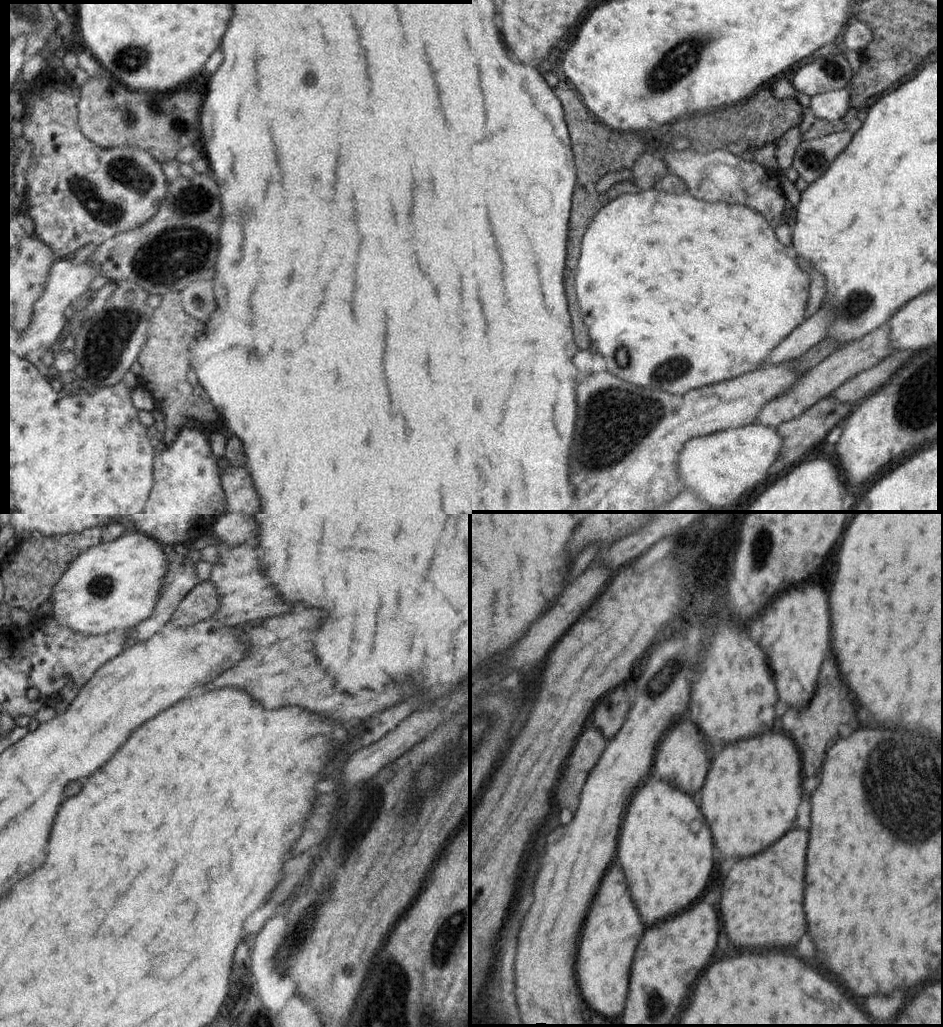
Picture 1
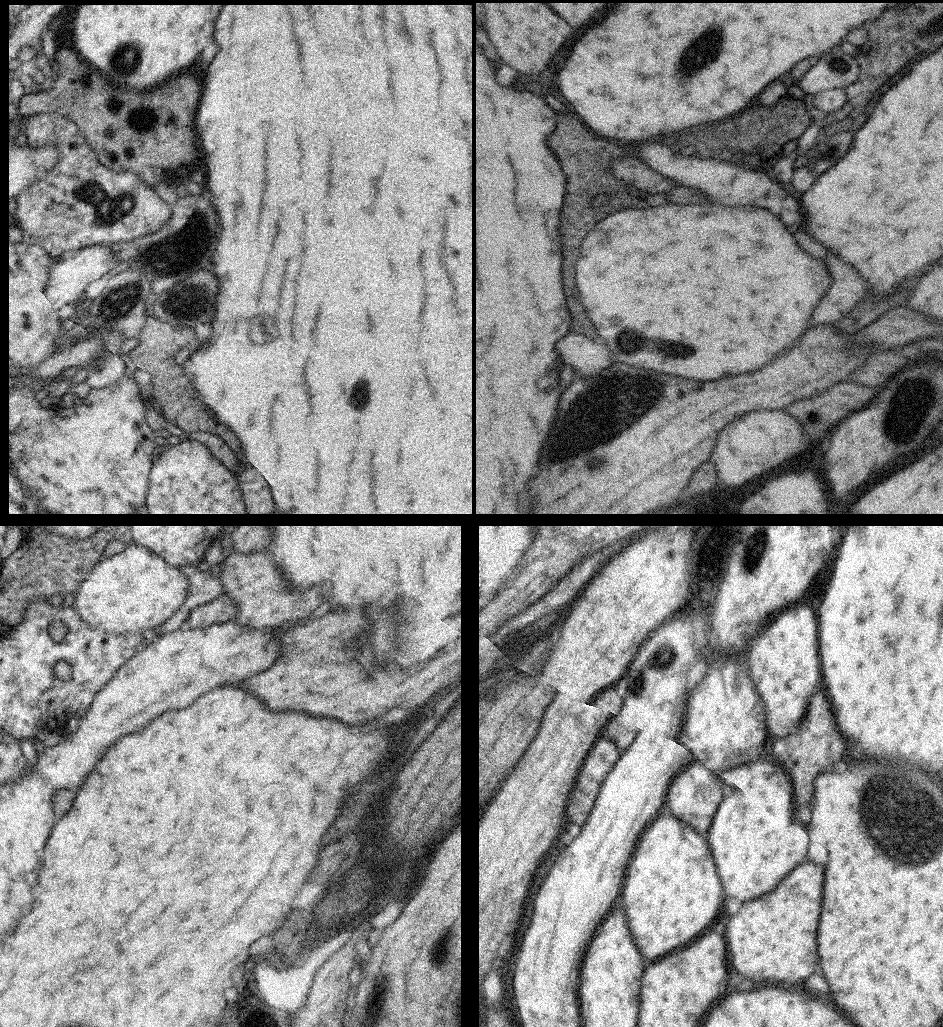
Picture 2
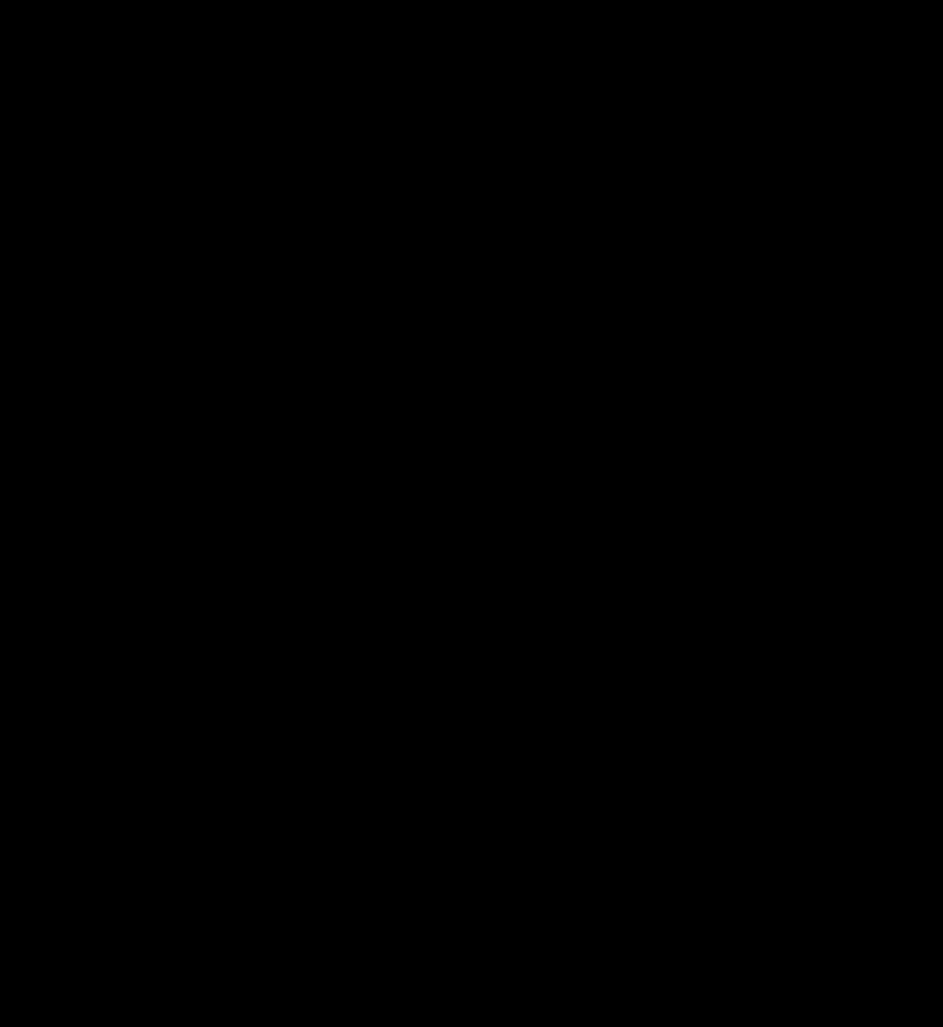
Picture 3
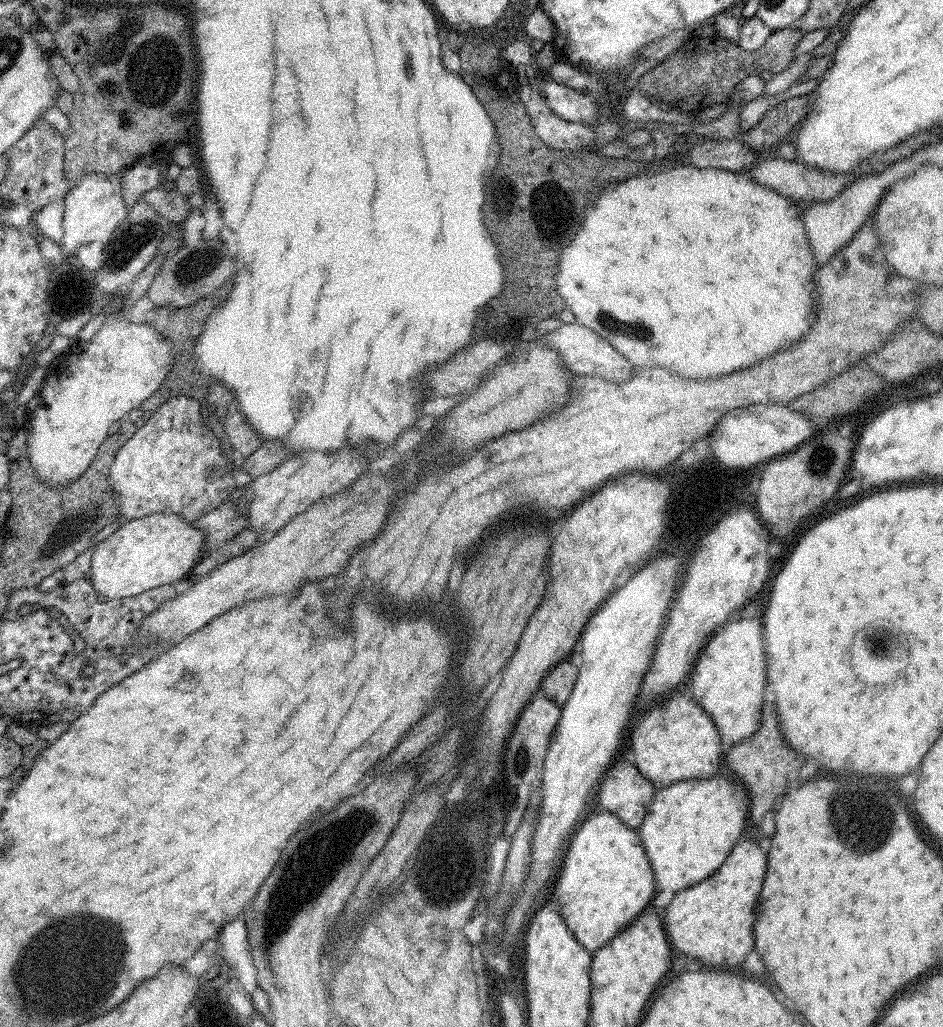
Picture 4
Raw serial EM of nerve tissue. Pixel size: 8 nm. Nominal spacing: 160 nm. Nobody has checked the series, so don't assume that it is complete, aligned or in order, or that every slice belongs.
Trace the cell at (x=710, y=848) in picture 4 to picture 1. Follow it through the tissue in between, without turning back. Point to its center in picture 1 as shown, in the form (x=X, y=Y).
(x=753, y=788)

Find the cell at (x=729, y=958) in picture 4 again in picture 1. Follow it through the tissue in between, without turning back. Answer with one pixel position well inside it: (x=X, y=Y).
(x=762, y=902)

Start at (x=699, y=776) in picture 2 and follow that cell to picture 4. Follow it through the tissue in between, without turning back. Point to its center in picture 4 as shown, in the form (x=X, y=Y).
(x=626, y=794)

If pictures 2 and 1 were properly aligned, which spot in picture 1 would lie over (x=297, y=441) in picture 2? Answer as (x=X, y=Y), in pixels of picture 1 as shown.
(x=318, y=444)

